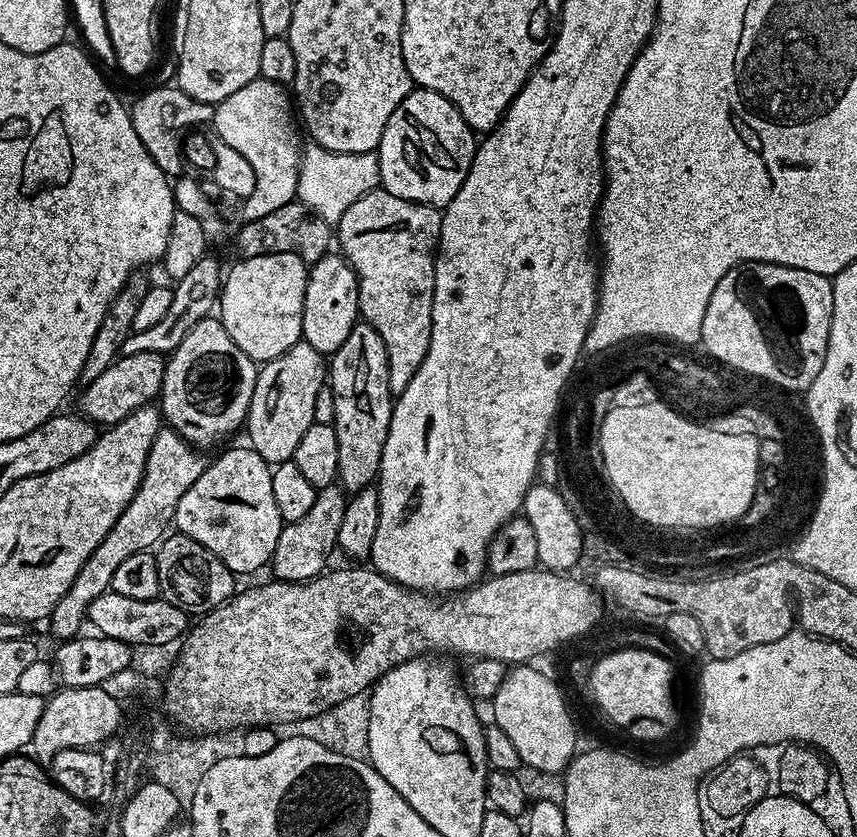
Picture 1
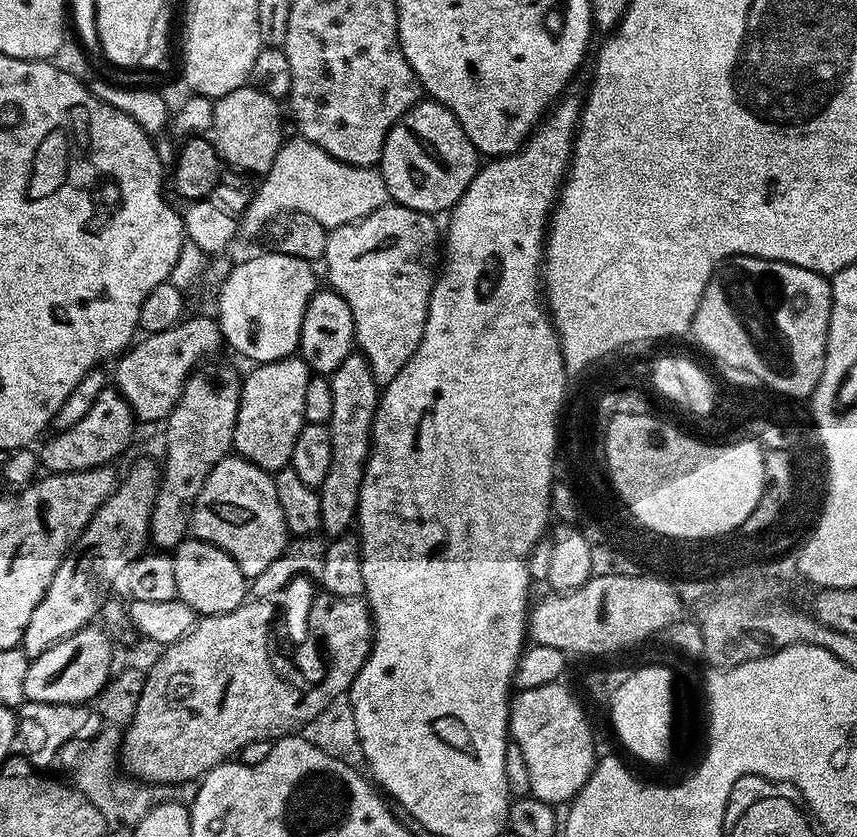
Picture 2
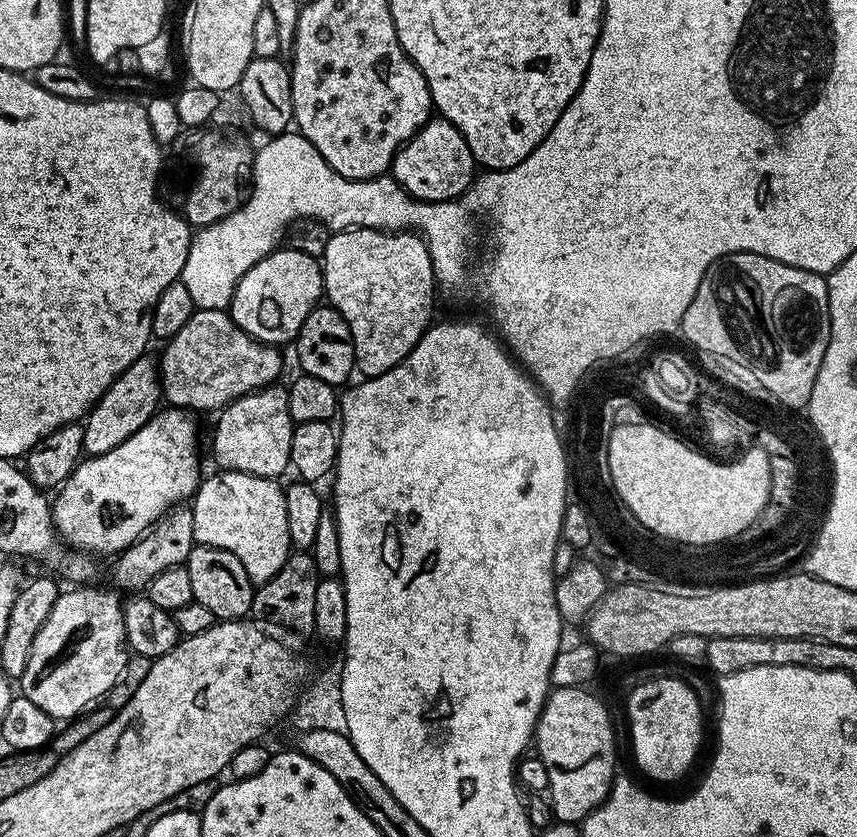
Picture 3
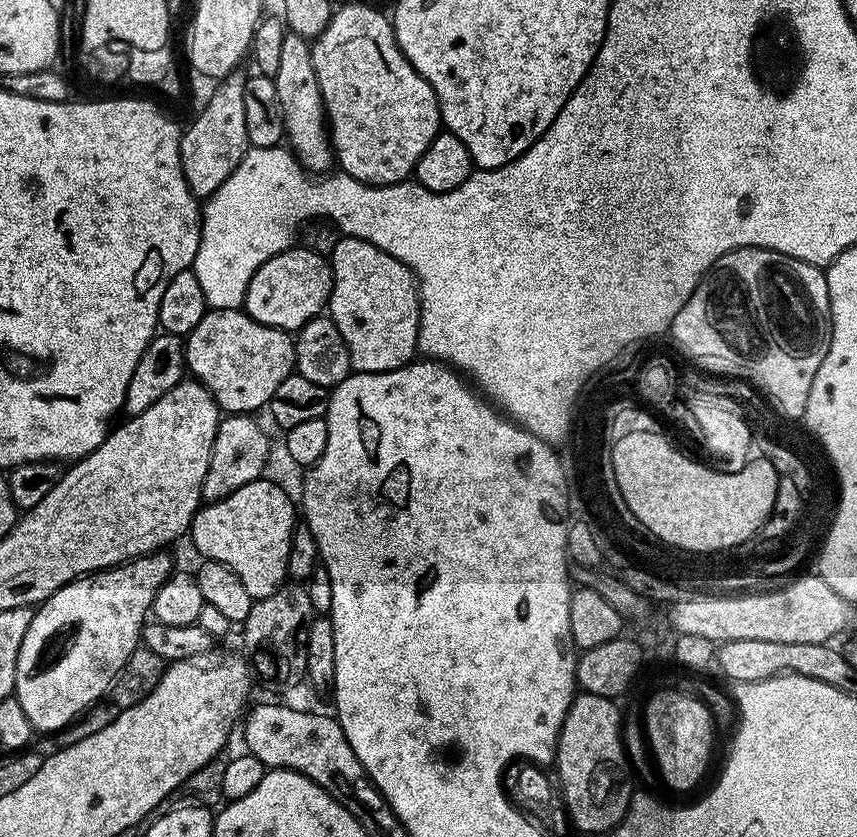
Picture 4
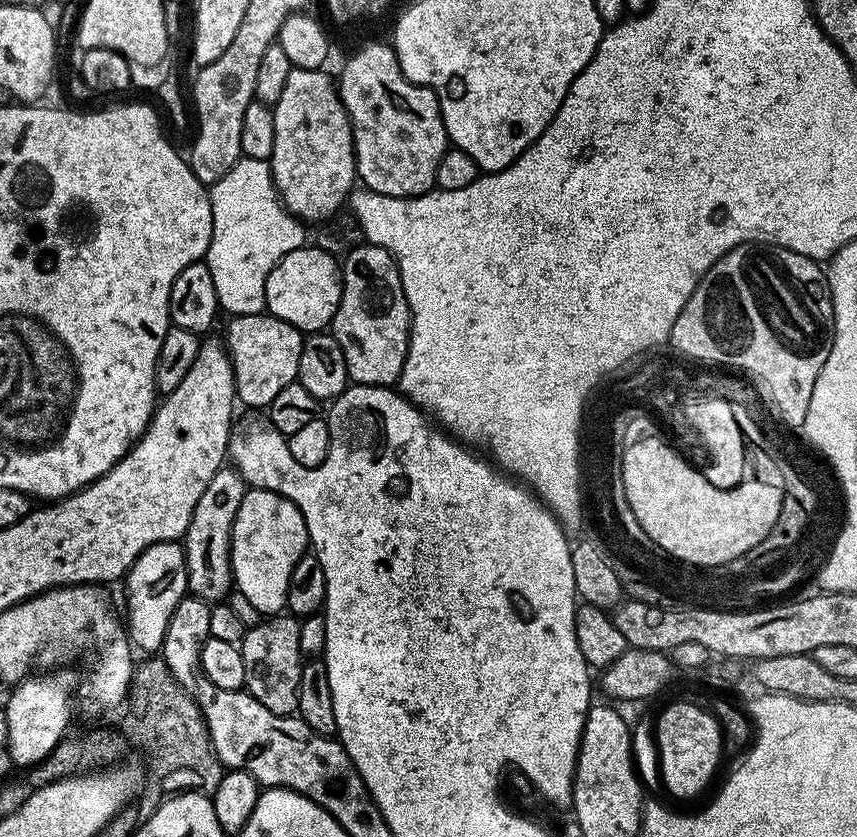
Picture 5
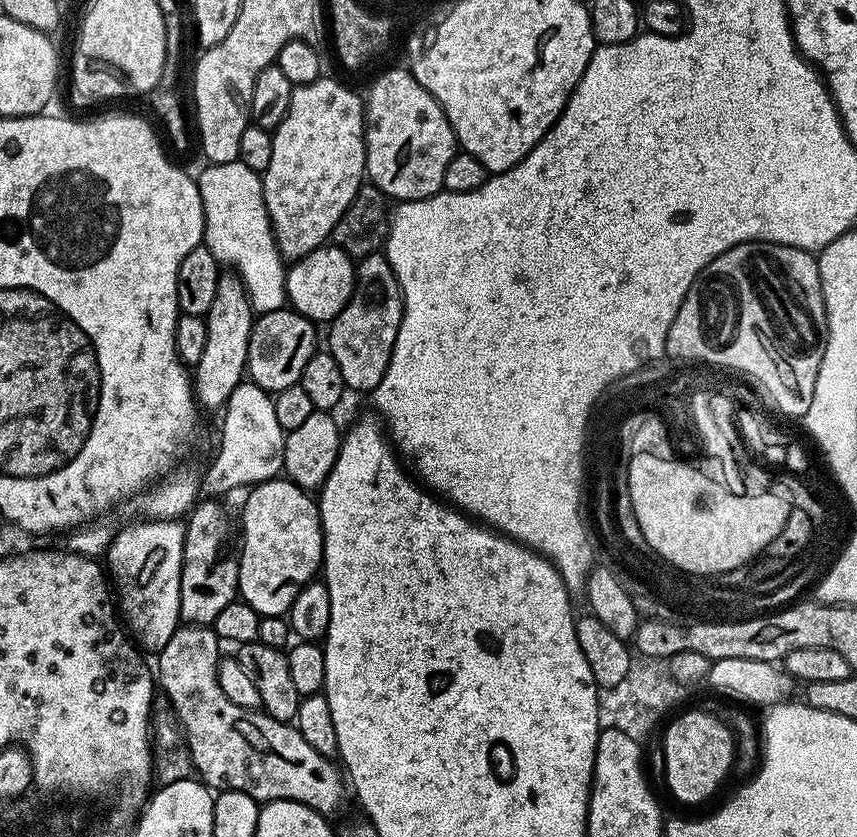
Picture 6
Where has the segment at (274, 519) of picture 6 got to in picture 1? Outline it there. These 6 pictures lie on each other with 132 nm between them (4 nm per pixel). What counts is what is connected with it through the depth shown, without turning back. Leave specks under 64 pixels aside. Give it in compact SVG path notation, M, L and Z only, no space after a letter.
M250 446L232 448L224 452L216 461L205 467L204 473L182 494L182 502L178 502L175 527L179 535L194 538L206 550L210 550L233 574L240 572L256 572L267 565L274 554L274 546L278 542L278 534L282 521L278 514L278 505L274 502L274 486L272 485L272 468Z

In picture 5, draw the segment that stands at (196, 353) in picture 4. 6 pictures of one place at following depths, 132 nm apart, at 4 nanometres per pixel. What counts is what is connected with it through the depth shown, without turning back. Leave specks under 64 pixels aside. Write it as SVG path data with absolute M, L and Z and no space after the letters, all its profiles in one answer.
M267 314L233 316L227 322L226 347L236 379L236 399L241 405L267 409L268 404L274 402L274 394L278 394L282 386L290 386L296 380L305 333L290 326L290 322L282 322L276 316Z

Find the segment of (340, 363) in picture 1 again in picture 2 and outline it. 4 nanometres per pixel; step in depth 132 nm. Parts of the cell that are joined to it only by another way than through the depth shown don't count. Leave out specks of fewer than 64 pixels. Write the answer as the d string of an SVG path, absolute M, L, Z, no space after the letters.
M350 354L342 362L342 366L338 366L338 370L331 373L330 379L334 394L334 410L327 422L332 447L330 471L326 473L326 479L320 483L318 489L322 506L320 527L323 535L328 538L351 533L357 523L356 511L360 501L364 467L372 446L372 423L378 403L378 385L374 382L374 374L365 356Z

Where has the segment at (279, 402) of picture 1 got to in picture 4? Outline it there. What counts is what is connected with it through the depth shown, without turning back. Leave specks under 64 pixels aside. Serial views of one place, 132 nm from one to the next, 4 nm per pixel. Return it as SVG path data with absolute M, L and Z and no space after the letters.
M228 414L216 427L216 441L212 447L210 466L202 489L205 501L225 500L234 490L265 475L264 467L268 464L268 436L260 429L260 424L248 414Z

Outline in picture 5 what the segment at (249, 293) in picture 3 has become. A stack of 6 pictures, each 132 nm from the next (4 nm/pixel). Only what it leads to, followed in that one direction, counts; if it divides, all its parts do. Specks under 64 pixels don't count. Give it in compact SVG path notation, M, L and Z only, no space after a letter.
M305 246L286 254L270 270L266 278L267 315L276 316L282 322L290 322L305 334L323 332L331 325L342 298L342 268L331 251L323 247Z

